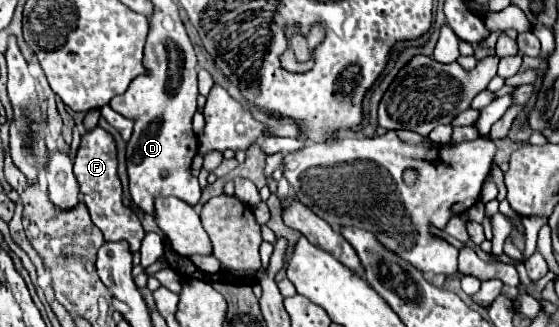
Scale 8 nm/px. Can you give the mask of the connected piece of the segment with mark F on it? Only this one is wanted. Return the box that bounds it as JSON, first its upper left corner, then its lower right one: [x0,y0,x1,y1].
[73,126,145,252]

